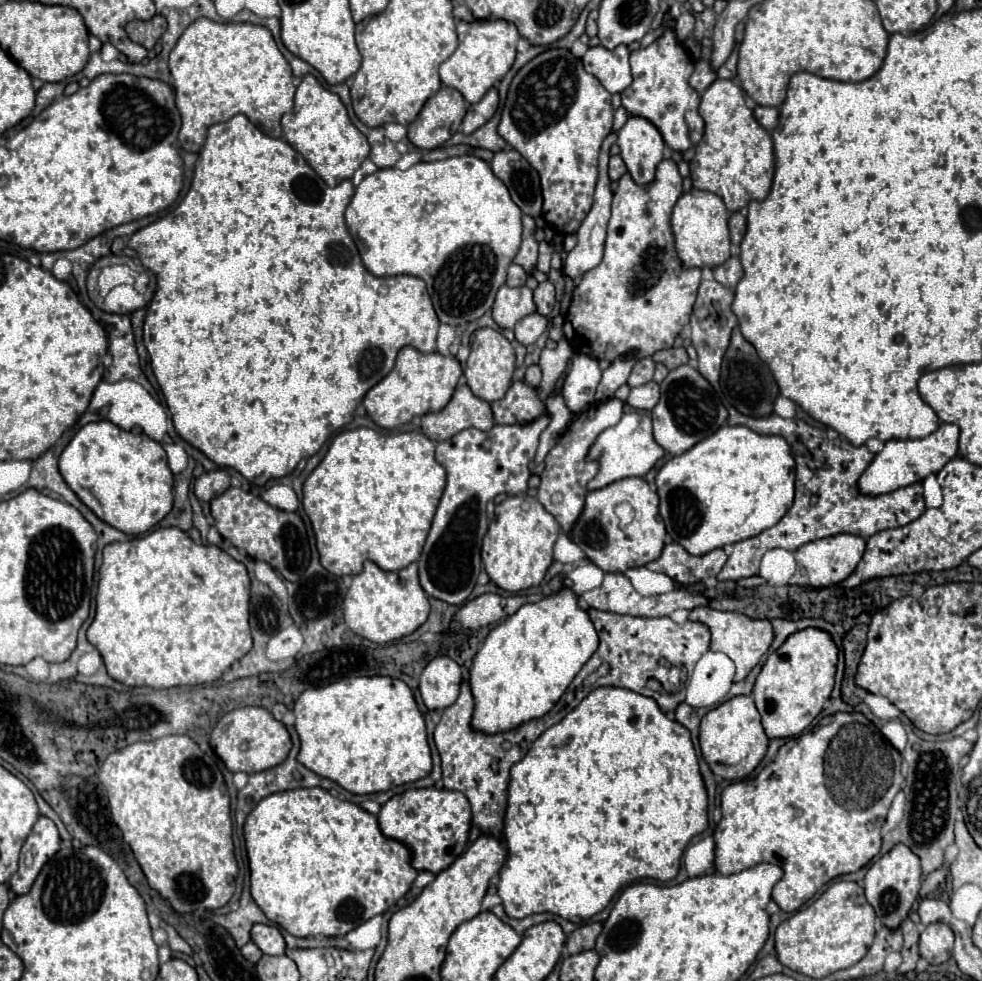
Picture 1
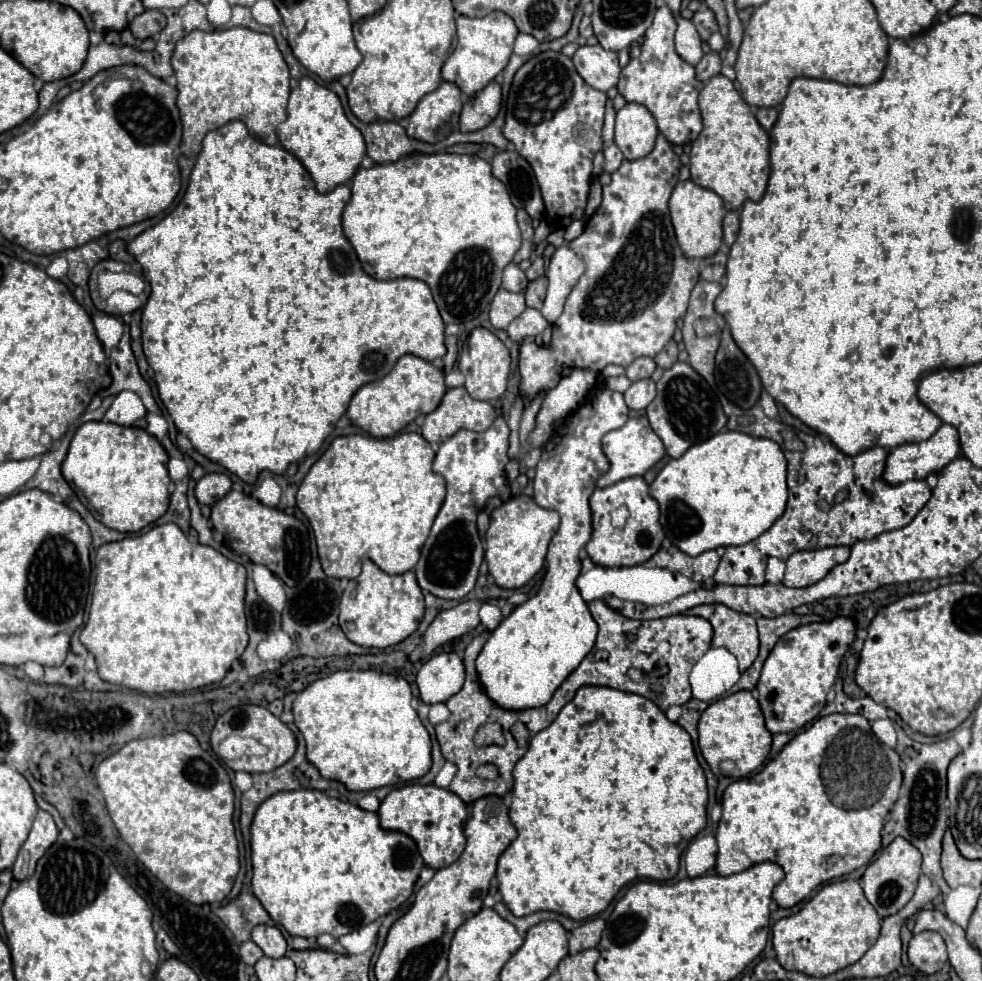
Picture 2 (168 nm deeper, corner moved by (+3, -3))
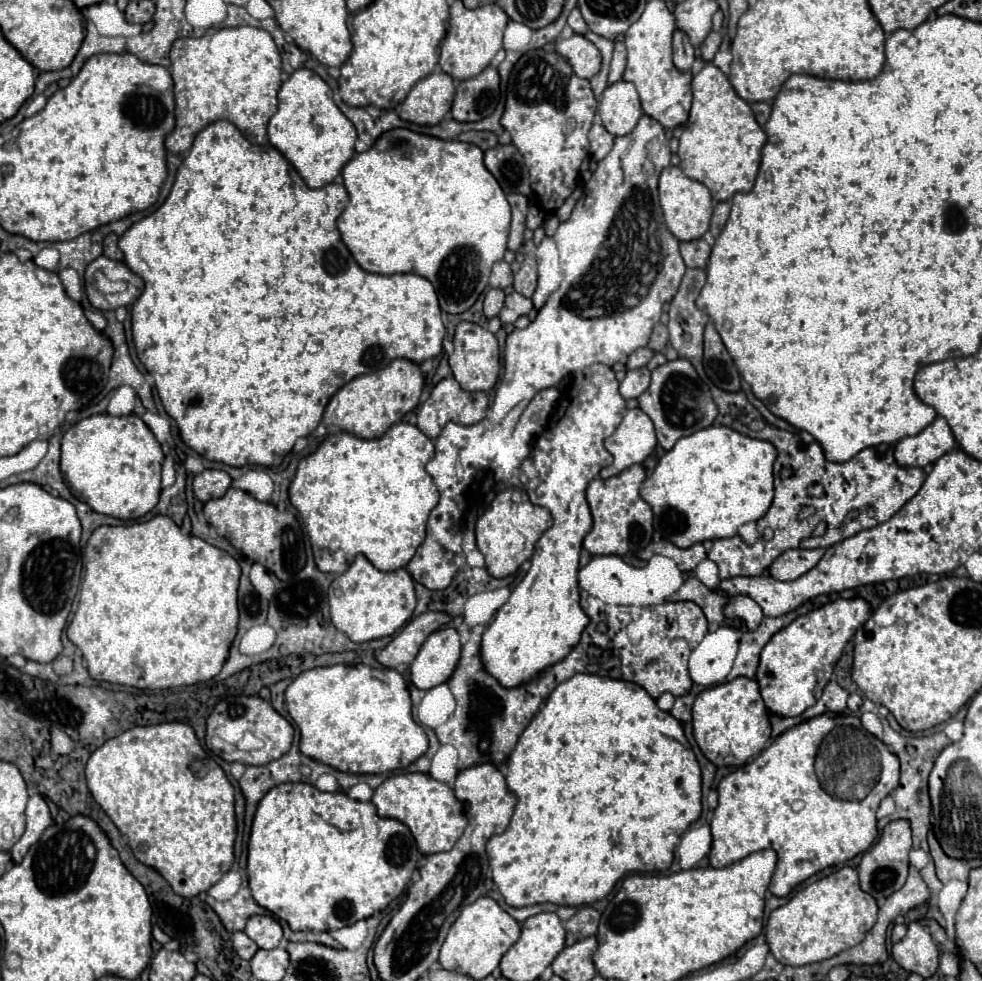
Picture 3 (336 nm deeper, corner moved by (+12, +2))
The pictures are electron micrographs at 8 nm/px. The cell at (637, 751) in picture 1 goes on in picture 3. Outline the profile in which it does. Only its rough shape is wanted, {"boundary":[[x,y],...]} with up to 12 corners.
{"boundary":[[578,673],[520,735],[506,903],[666,871],[702,813],[683,724]]}

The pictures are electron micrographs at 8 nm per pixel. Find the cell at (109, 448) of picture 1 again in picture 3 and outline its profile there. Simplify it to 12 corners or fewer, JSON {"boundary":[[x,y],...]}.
{"boundary":[[92,415],[60,469],[94,511],[156,507],[162,447],[138,415]]}

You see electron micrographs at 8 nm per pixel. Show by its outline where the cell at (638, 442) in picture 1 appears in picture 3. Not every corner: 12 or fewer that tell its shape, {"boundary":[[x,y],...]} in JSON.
{"boundary":[[630,409],[604,441],[614,463],[608,479],[642,463],[654,451],[654,425]]}

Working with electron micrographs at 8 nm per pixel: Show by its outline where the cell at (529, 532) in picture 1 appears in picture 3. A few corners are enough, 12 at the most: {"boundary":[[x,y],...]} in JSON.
{"boundary":[[526,491],[496,495],[476,523],[492,577],[512,575],[552,525]]}

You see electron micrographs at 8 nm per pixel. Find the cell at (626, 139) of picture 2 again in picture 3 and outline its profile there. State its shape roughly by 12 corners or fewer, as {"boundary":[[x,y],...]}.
{"boundary":[[624,79],[600,97],[602,125],[628,135],[642,115],[636,87]]}

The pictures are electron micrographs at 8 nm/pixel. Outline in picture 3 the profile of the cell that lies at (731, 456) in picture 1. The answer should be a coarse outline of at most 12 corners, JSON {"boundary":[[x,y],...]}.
{"boundary":[[710,425],[640,487],[676,547],[772,505],[772,443]]}

